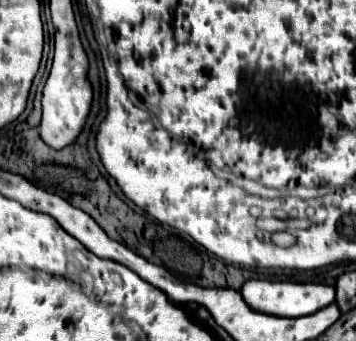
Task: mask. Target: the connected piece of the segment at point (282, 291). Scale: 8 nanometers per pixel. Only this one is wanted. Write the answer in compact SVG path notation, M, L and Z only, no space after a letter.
M252 279L246 281L244 287L240 289L244 301L254 307L254 311L266 313L266 315L276 315L276 317L304 317L320 311L322 307L330 305L336 297L336 289L330 285L318 285L318 283L288 283L288 281L262 281L262 279Z

